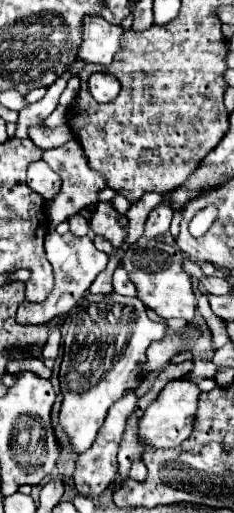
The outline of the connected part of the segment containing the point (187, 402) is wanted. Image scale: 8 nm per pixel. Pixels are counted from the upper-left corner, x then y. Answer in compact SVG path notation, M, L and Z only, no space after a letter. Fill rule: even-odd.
M175 378L175 380L171 380L161 390L157 400L145 410L145 414L143 414L141 422L139 422L141 440L147 446L157 446L157 448L179 446L185 438L189 438L189 434L193 430L199 394L201 394L201 390L199 390L199 386L193 380L189 380L189 378Z

